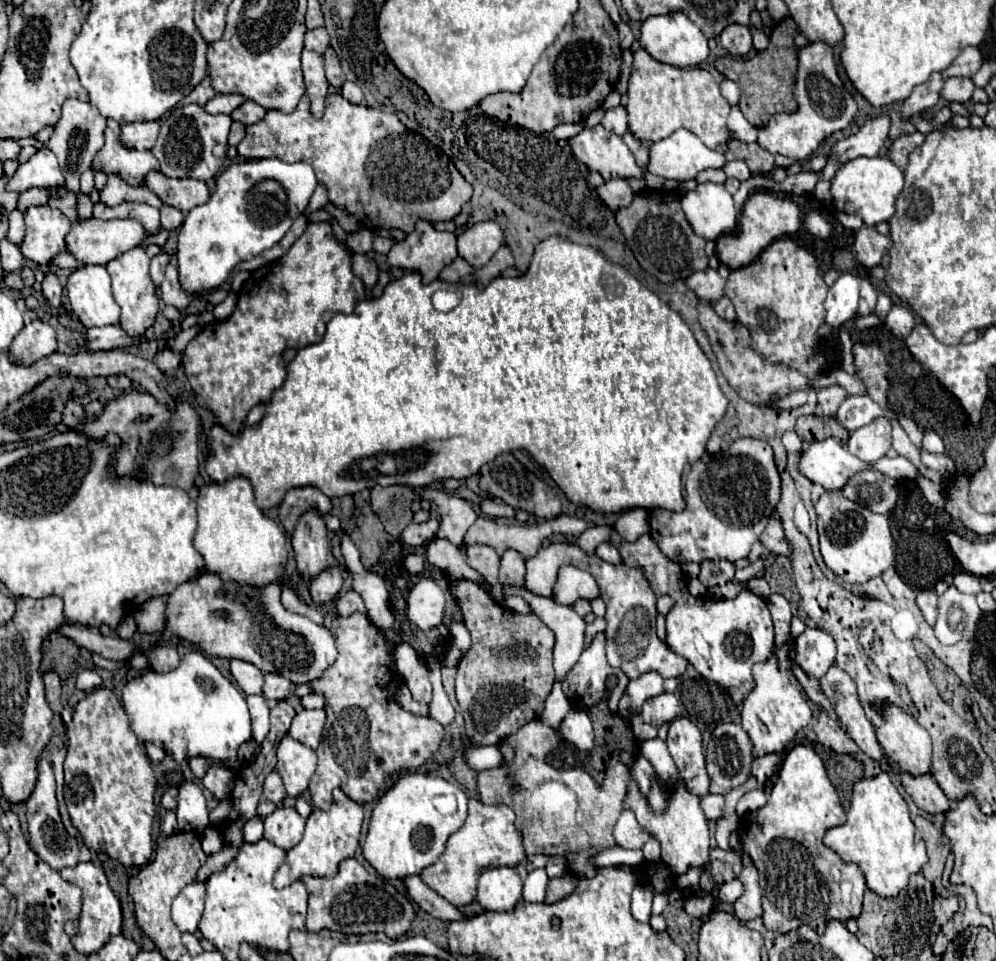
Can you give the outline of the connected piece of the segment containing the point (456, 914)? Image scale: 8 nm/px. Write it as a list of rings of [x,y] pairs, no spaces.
[[[417,875],[407,877],[405,879],[407,891],[411,895],[411,899],[427,913],[431,913],[433,917],[441,919],[441,921],[457,921],[457,919],[467,919],[455,905],[451,905],[447,899],[443,899],[441,895],[437,895],[431,887],[427,887]]]

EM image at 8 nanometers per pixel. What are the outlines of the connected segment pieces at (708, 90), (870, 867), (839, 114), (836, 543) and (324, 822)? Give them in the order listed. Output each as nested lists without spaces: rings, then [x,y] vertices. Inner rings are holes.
[[[645,49],[633,53],[627,115],[629,131],[641,141],[661,141],[681,127],[693,131],[709,149],[717,149],[731,137],[727,129],[727,99],[721,95],[713,75],[699,67],[677,69],[659,63]]]
[[[887,773],[871,779],[861,779],[853,787],[847,823],[825,833],[823,843],[833,849],[845,863],[855,863],[865,875],[867,887],[879,897],[897,897],[909,883],[909,877],[919,873],[927,863],[925,843],[915,839],[915,825],[909,809]]]
[[[815,41],[801,47],[797,51],[797,61],[799,63],[793,83],[793,93],[799,103],[797,111],[773,115],[769,123],[759,129],[757,138],[757,143],[769,153],[781,153],[793,161],[807,159],[827,135],[847,129],[857,113],[857,103],[851,97],[851,93],[843,87],[843,81],[837,75],[833,51],[827,43]]]
[[[825,491],[815,503],[819,545],[825,565],[847,583],[865,583],[879,577],[893,561],[893,537],[889,519],[873,513],[841,495],[841,491]]]
[[[335,789],[331,809],[327,811],[313,809],[313,813],[307,819],[303,839],[293,849],[287,851],[287,857],[273,879],[275,889],[283,889],[293,881],[301,879],[303,875],[311,875],[311,877],[337,875],[339,863],[347,857],[353,857],[360,848],[361,825],[363,825],[363,807],[353,799],[349,799],[341,789]]]

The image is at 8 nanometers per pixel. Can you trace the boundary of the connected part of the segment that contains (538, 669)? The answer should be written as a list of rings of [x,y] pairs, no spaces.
[[[451,581],[451,593],[457,599],[457,605],[465,617],[465,625],[471,633],[473,647],[461,659],[455,689],[459,707],[463,707],[467,737],[473,745],[497,745],[507,735],[515,733],[525,723],[539,719],[543,705],[553,687],[553,631],[535,615],[519,615],[507,607],[501,607],[483,587],[477,587],[473,581]]]

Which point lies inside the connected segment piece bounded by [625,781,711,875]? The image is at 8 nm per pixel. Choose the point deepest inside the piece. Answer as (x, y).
(682, 830)

